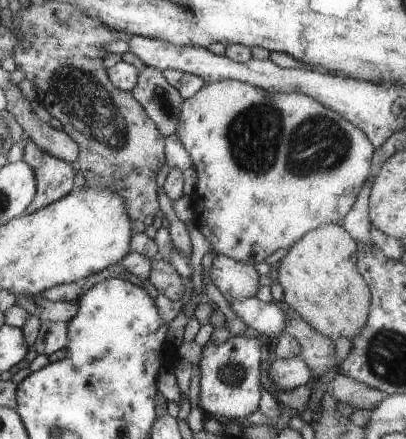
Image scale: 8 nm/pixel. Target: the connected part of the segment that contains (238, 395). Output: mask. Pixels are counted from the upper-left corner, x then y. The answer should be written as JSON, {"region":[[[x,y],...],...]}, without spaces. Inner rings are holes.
{"region":[[[236,335],[221,344],[209,341],[202,347],[199,362],[201,370],[199,408],[209,418],[221,416],[242,420],[259,410],[262,397],[262,377],[266,374],[265,356],[261,354],[261,342],[255,338]]]}

